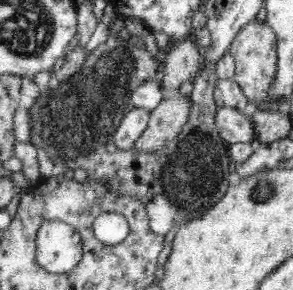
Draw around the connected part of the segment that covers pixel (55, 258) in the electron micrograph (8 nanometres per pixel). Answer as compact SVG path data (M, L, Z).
M61 221L39 225L35 244L37 261L50 274L72 272L83 259L80 232Z

